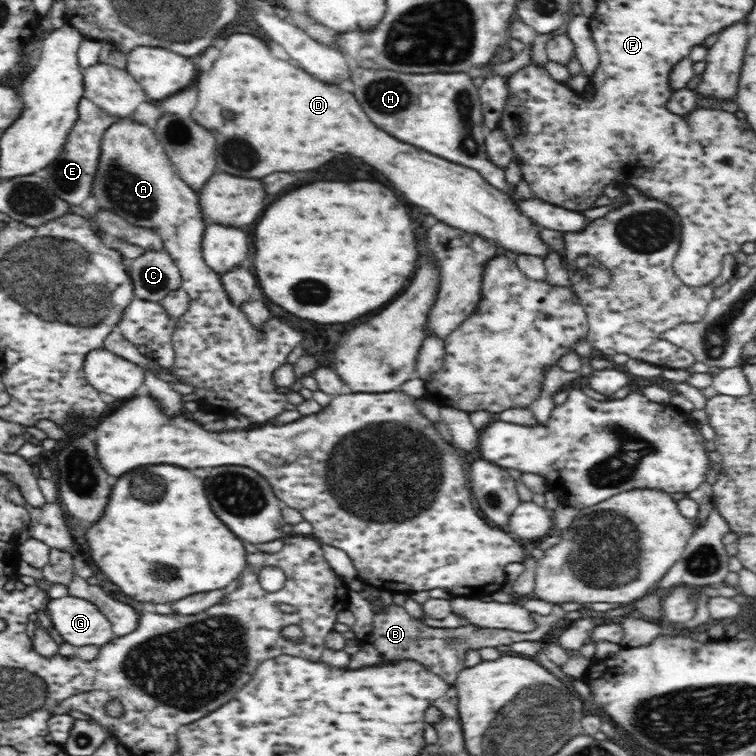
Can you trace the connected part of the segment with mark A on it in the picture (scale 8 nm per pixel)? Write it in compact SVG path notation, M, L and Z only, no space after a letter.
M132 117L116 118L116 122L107 128L103 136L101 149L99 168L98 171L96 171L94 180L94 182L96 182L96 192L92 192L94 198L96 198L96 202L98 202L98 208L112 208L112 212L116 212L118 216L124 216L123 219L126 222L134 226L156 231L162 239L163 250L172 257L172 260L174 260L174 263L179 269L180 275L182 276L182 289L189 297L188 311L184 312L184 315L176 320L177 328L172 336L175 360L172 366L168 367L168 372L165 376L172 376L172 380L176 380L176 384L184 384L184 388L188 388L188 396L192 396L192 404L196 404L196 408L200 408L200 412L208 412L208 416L216 416L216 414L240 416L240 420L248 420L248 424L252 424L252 428L262 428L264 422L271 420L270 416L278 416L278 414L284 412L284 407L287 404L286 396L284 396L284 388L280 388L280 386L273 381L273 372L276 368L288 368L288 356L292 356L292 350L294 350L294 348L300 348L300 344L304 344L304 332L300 332L300 328L296 328L296 324L282 324L282 322L276 320L276 318L270 318L262 329L256 329L250 325L244 310L241 309L240 302L234 302L228 297L228 292L224 289L221 282L221 274L209 268L207 262L204 261L202 251L203 236L208 224L206 223L206 217L204 217L202 205L199 203L199 198L196 196L196 192L192 192L192 187L188 188L188 184L177 175L175 168L172 166L172 161L168 158L164 147L159 143L154 131L150 129L150 127L132 119Z

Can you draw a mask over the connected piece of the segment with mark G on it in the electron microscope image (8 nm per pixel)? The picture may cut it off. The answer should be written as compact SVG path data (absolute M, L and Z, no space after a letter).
M63 596L62 598L47 599L45 611L50 613L53 627L58 630L62 638L73 647L86 646L106 646L114 639L115 633L112 630L111 621L104 616L100 609L91 601L73 596Z

